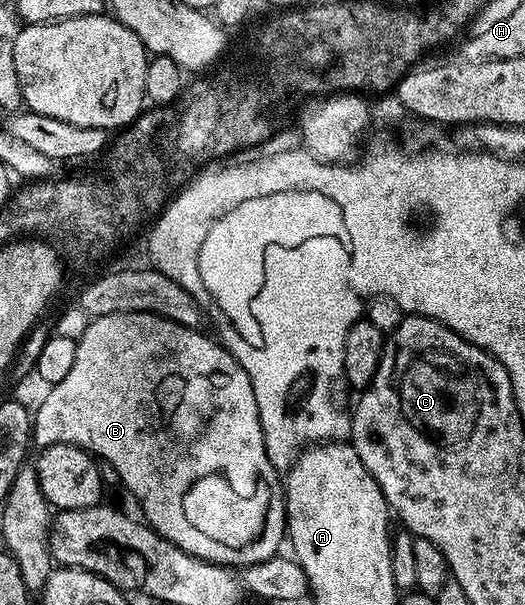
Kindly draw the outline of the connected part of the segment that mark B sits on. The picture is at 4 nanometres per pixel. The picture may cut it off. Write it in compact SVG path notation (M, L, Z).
M104 314L102 318L92 319L77 338L75 365L63 380L52 383L45 399L38 404L31 418L31 442L34 447L44 448L55 444L71 444L89 451L102 463L115 468L120 485L133 493L135 501L141 505L144 521L162 534L167 541L183 548L196 558L214 562L216 566L240 568L259 564L274 557L287 538L287 519L285 499L279 496L279 471L271 464L267 448L263 444L263 428L259 424L259 404L255 404L255 392L247 372L238 364L237 359L225 349L220 341L211 339L201 330L192 330L160 318L154 314Z

